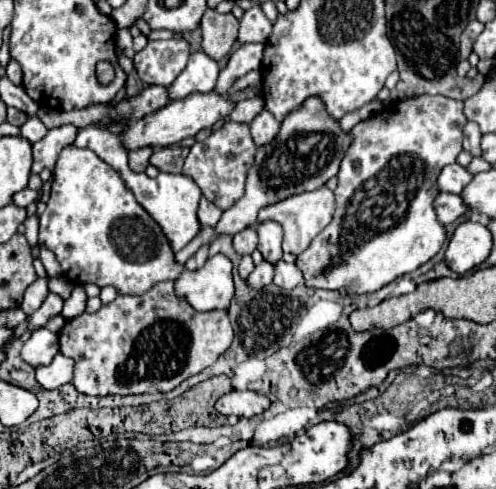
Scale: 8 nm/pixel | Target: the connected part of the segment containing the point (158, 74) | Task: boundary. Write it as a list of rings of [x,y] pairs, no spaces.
[[[156,40],[134,56],[134,66],[144,84],[170,86],[188,62],[186,40]]]

